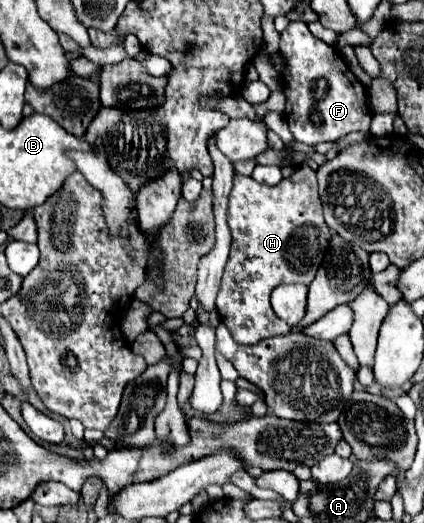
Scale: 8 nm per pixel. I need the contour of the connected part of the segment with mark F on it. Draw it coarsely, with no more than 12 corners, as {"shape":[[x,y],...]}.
{"shape":[[307,24],[281,32],[297,142],[369,132],[365,86]]}

